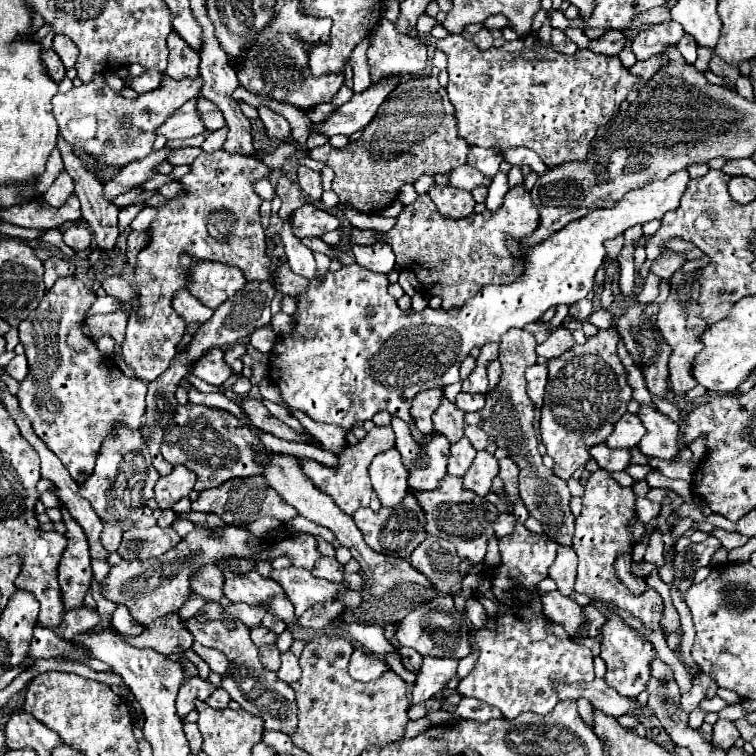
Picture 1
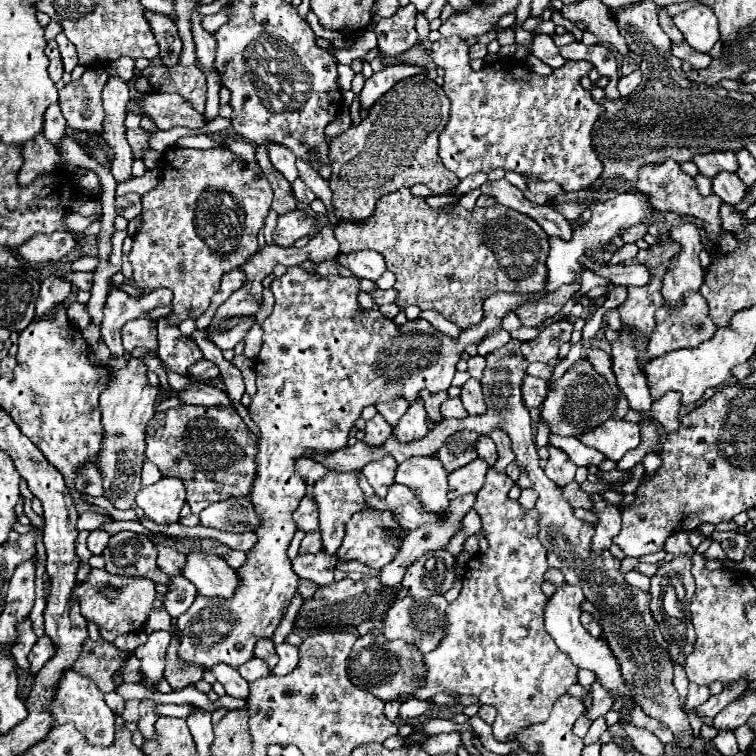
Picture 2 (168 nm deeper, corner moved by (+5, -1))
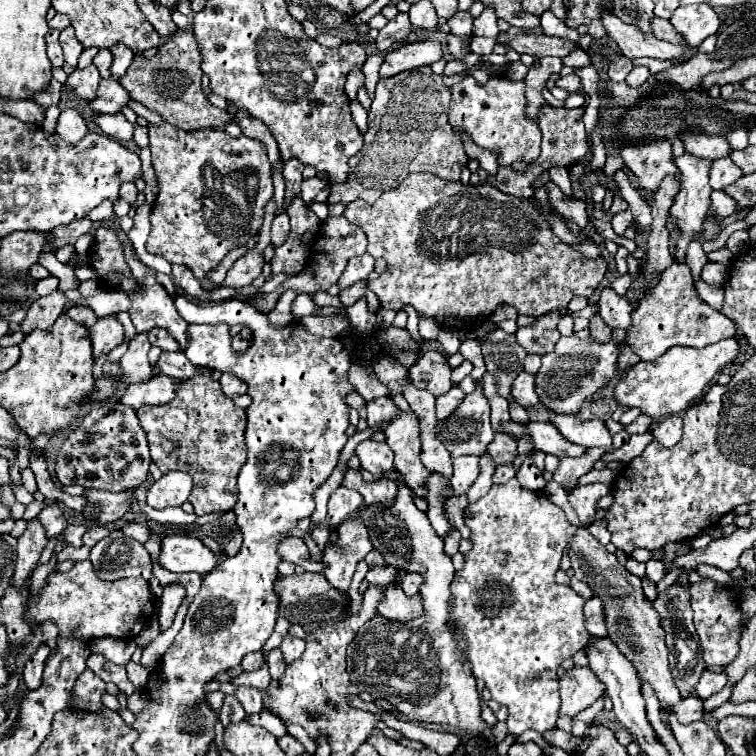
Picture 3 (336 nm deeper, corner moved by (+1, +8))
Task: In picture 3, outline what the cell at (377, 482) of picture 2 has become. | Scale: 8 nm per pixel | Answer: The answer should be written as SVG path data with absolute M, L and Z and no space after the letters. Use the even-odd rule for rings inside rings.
M365 440L357 446L357 456L361 460L361 468L371 472L375 478L383 478L387 472L395 470L393 466L393 450L385 442Z

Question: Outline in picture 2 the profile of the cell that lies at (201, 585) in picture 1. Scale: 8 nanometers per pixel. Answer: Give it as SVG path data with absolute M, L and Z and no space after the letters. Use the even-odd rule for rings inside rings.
M155 543L157 547L157 565L167 575L179 575L181 567L185 565L185 555L177 553L173 547L167 547L163 543Z

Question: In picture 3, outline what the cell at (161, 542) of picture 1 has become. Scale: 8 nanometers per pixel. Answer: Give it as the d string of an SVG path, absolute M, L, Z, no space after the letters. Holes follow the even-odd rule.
M113 530L107 538L97 542L91 548L89 560L101 580L119 580L119 578L145 578L151 580L151 556L145 544Z

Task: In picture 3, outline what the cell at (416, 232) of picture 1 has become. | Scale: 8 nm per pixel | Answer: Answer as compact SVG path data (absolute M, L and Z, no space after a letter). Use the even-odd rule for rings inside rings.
M409 174L397 188L383 192L375 204L363 200L347 204L343 216L365 232L369 240L367 252L387 260L387 270L369 284L377 294L381 308L401 310L403 304L411 304L419 314L433 316L443 328L469 332L479 328L499 304L509 304L517 308L519 314L533 318L539 318L549 310L567 308L573 296L591 296L605 276L607 262L603 258L587 260L581 252L553 234L537 206L544 213L565 218L551 208L544 186L535 191L533 198L538 205L525 204L519 198L499 192L491 184L463 186L461 182L445 182L433 174Z

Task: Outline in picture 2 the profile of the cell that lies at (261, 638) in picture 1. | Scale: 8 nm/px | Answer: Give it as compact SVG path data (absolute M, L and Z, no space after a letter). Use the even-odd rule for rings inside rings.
M261 639L261 643L257 643L255 657L263 659L269 665L269 669L273 669L277 665L277 661L279 661L279 657L275 655L275 645L273 645L271 639Z

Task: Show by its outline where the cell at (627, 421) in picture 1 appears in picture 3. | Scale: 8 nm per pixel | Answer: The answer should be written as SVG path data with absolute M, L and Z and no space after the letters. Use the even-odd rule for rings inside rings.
M551 416L549 420L559 428L559 432L565 438L569 438L569 442L575 442L575 444L581 444L587 448L599 446L599 448L605 448L607 452L615 450L613 434L609 432L607 424L599 418L581 420L575 416Z

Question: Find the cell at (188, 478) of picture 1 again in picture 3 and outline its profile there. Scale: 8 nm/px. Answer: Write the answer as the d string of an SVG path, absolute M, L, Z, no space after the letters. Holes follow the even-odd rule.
M175 470L175 472L163 474L161 480L153 482L151 488L147 490L147 504L157 510L167 506L181 506L183 502L187 502L191 486L193 482L185 472Z

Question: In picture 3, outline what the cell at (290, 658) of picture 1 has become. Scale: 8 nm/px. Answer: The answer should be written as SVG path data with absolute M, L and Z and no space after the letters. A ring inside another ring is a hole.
M287 634L279 648L281 648L281 652L283 652L285 662L289 664L289 662L297 660L297 658L303 654L303 650L305 650L305 640L301 640L301 638L293 638L293 636Z

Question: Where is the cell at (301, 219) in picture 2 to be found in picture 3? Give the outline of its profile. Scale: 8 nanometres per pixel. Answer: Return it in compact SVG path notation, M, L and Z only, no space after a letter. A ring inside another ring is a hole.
M279 212L275 218L273 218L273 226L271 226L271 242L275 246L281 246L287 238L289 238L289 230L291 230L291 224L289 224L289 216L285 212Z

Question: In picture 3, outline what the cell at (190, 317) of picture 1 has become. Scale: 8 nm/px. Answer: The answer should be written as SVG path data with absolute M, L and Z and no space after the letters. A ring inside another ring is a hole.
M223 372L221 378L219 378L219 382L223 386L223 392L229 394L229 398L235 398L235 396L247 392L247 382L241 380L241 378L237 378L237 376L233 376L233 374L229 374L229 372Z

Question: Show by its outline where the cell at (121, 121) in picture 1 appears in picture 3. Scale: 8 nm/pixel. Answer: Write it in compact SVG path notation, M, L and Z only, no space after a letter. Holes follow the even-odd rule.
M89 64L87 68L83 70L75 70L67 82L65 82L65 90L67 92L73 92L77 94L79 98L83 98L85 102L93 102L93 98L97 96L97 86L101 82L101 76L99 76L99 70L95 64Z

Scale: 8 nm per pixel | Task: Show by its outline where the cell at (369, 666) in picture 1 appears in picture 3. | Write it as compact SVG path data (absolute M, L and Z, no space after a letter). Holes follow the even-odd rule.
M403 482L397 484L399 492L395 504L391 508L381 504L367 506L365 526L369 528L371 542L383 554L387 564L425 576L421 588L425 614L405 624L381 616L371 618L347 648L347 670L355 686L363 686L363 692L369 692L373 698L385 698L409 720L451 724L481 736L481 730L489 724L481 720L481 700L475 688L475 678L457 650L457 640L445 626L451 598L449 584L455 570L451 558L443 552L443 540L433 534L427 514L413 504L409 488Z

